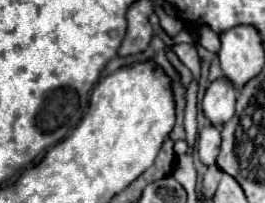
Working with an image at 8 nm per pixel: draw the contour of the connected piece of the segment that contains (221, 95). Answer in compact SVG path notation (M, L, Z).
M225 77L215 79L207 87L203 103L201 103L209 123L213 125L227 123L235 113L235 99L237 99L237 87Z

